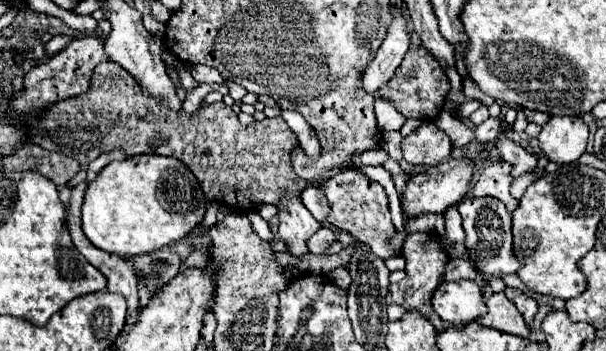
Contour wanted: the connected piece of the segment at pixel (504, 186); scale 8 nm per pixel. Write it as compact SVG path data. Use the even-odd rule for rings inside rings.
M498 161L488 165L482 175L478 177L472 195L474 197L496 197L502 203L506 203L508 211L514 211L518 207L518 199L512 197L510 187L516 181L516 177L512 177L512 165L506 161Z

